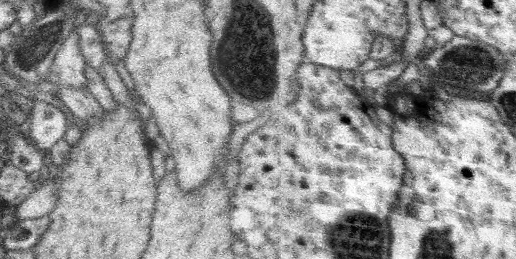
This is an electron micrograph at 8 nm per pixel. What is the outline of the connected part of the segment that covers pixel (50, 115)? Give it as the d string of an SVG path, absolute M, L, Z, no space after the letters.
M33 99L33 109L29 121L32 123L28 140L38 150L48 154L58 141L64 138L68 127L68 119L53 104Z

